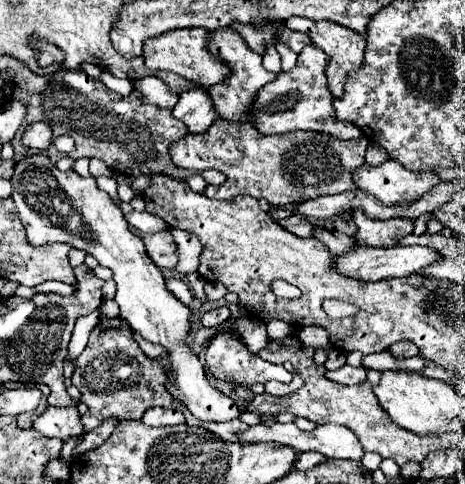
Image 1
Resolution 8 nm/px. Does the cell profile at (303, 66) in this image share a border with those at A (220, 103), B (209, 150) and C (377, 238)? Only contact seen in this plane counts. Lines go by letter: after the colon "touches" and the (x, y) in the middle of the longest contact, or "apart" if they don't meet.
A: touches (255, 99)
B: touches (307, 130)
C: apart

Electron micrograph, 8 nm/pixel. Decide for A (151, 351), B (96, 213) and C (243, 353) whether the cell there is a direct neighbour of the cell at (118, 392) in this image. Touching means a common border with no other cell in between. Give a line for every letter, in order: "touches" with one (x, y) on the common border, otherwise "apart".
A: touches (141, 348)
B: touches (176, 397)
C: apart

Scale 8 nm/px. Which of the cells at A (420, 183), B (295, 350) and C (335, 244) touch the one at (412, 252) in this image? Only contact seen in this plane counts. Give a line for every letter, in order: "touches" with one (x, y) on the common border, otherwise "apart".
A: apart
B: apart
C: touches (344, 253)

